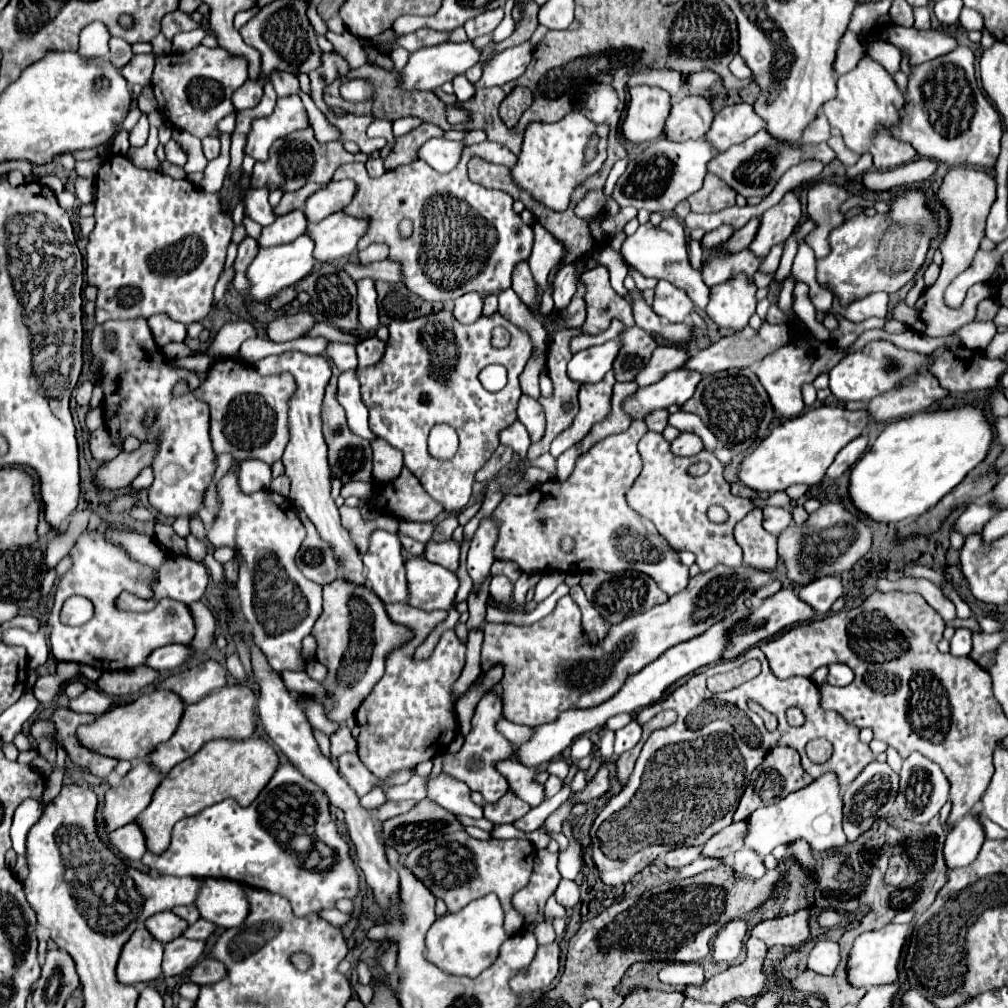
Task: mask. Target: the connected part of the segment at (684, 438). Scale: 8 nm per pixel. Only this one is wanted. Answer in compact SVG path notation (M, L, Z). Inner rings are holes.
M680 432L680 436L672 442L672 452L676 454L676 456L694 456L698 450L702 450L702 444L700 444L700 440L698 440L698 446L696 448L692 448L690 444L692 444L692 438L694 438L694 434L688 434L688 432Z

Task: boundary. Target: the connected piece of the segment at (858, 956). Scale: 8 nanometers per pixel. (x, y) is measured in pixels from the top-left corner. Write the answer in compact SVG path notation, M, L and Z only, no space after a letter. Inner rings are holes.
M886 924L884 928L878 930L870 930L860 934L854 944L852 950L848 954L848 982L852 986L862 986L862 988L870 988L870 986L880 986L880 984L892 984L898 978L898 960L900 960L900 952L904 946L904 940L908 936L910 926L908 924Z

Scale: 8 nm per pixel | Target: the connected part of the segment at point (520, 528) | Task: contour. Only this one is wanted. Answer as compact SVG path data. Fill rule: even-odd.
M632 422L626 432L610 434L604 440L596 442L588 452L580 454L574 466L574 472L568 480L560 482L556 478L534 486L528 494L520 496L506 496L500 506L494 510L494 516L502 520L502 528L498 534L496 544L496 558L498 560L512 560L520 566L522 572L546 572L558 570L564 574L570 572L586 572L586 570L602 570L602 572L622 572L622 570L636 570L650 576L662 592L674 596L688 584L688 566L680 562L680 556L666 538L654 528L654 524L634 512L626 502L626 492L638 478L642 470L642 460L636 450L640 438L646 434L646 424ZM562 536L572 536L576 546L570 554L560 550Z

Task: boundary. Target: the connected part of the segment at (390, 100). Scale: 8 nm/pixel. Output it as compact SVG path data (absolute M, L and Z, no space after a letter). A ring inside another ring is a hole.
M362 66L362 68L356 68L352 70L348 76L344 79L351 80L355 78L362 78L362 80L368 80L372 86L374 86L374 94L372 98L368 100L368 104L364 102L348 102L340 96L340 79L337 78L334 84L330 84L324 92L324 100L328 106L334 106L334 108L342 108L346 112L354 112L354 114L372 114L376 118L386 118L386 120L396 120L400 116L420 116L424 122L432 122L436 126L440 126L442 130L450 130L452 124L448 124L446 120L446 112L444 112L444 102L431 91L417 91L402 92L400 84L398 84L398 74L392 74L392 72L386 72L384 68L374 68L374 66Z

